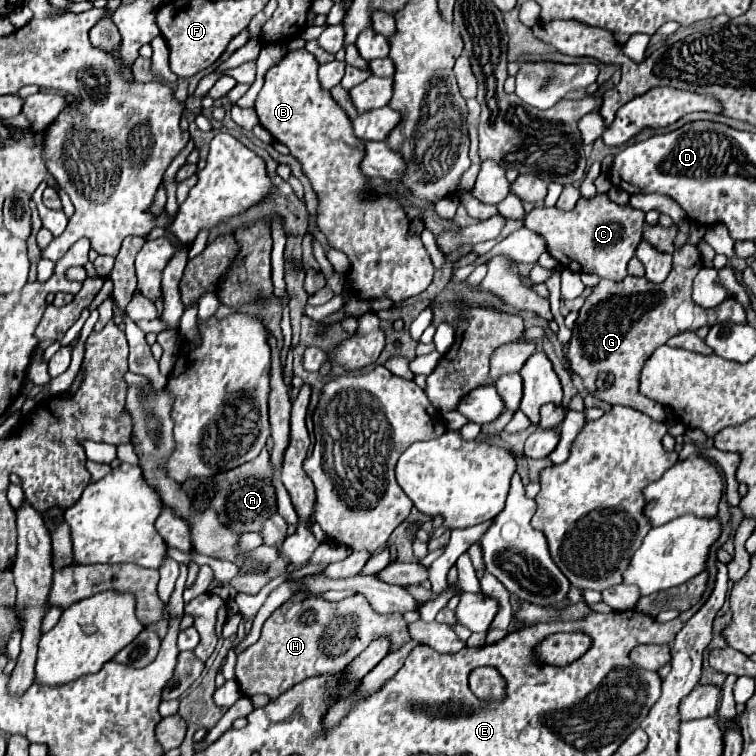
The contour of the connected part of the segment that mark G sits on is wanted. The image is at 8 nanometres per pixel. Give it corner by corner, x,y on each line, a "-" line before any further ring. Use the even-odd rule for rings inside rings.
686,243
674,251
670,277
666,277
662,285
654,285
652,281
646,281
646,277
626,277
620,283
602,279
592,289
592,295
584,301
572,327
572,339
568,347
570,369
582,377
582,383
592,397
608,405
632,407
646,413
654,421
664,421
664,407
648,397
642,397
638,391
642,365
652,351
664,345
670,337
686,330
696,331
704,325
712,327
724,321
740,325
748,323
746,309
734,297
728,297
714,309
702,309
692,300
692,283
700,271
700,265
702,259
698,249
-
677,322
685,323
684,327
680,328

